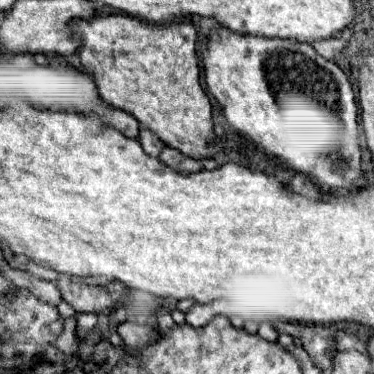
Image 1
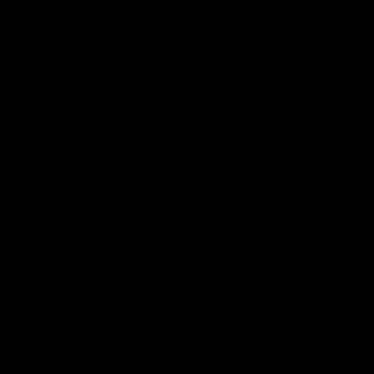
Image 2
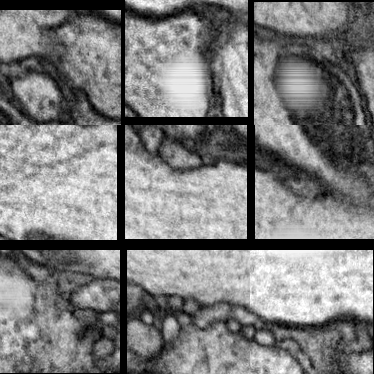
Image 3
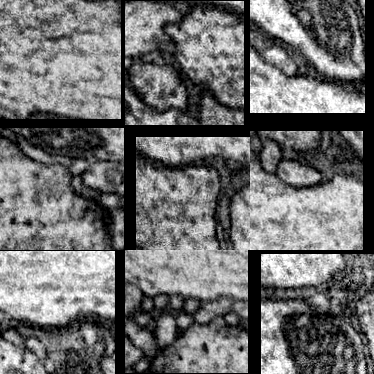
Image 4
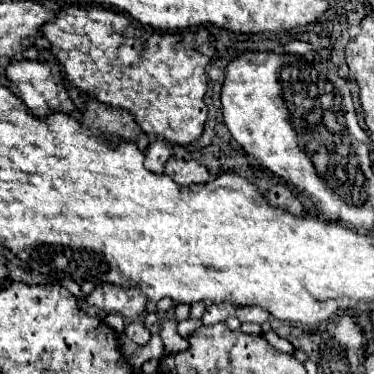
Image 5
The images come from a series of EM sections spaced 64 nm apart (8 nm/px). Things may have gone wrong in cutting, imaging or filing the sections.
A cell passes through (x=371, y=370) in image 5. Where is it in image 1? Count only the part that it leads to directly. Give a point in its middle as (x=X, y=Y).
(x=350, y=367)

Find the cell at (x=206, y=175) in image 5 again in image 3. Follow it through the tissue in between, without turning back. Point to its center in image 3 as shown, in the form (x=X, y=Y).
(x=172, y=152)

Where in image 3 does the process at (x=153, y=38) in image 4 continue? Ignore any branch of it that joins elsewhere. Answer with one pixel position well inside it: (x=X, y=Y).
(x=18, y=30)

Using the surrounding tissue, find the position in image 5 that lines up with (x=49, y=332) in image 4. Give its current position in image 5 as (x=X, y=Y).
(x=308, y=331)

